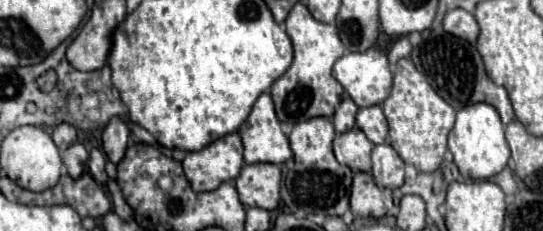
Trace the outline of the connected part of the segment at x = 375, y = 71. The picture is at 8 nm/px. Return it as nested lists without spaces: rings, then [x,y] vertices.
[[[376,47],[340,57],[334,65],[334,77],[358,107],[382,105],[392,89],[388,59]]]

